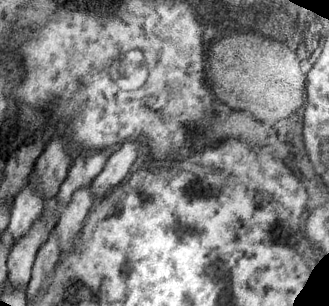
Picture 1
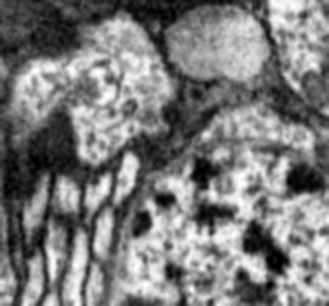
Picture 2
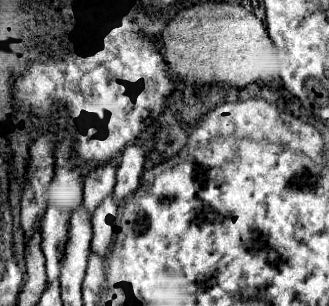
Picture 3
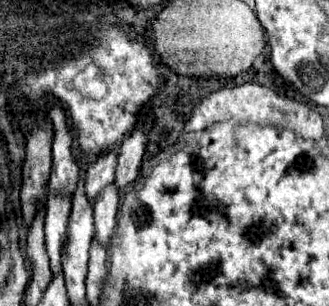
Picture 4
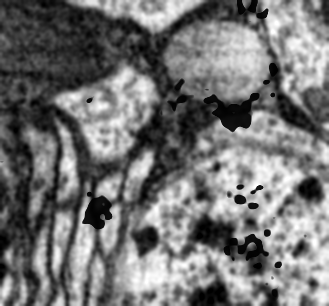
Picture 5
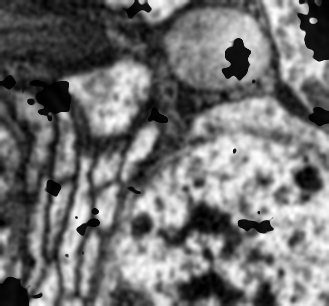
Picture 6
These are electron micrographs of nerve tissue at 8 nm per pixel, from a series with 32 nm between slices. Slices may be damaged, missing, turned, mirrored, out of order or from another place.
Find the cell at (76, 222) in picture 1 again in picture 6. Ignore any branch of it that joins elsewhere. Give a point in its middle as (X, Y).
(107, 201)

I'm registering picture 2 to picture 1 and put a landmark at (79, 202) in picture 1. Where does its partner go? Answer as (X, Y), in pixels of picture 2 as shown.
(104, 228)

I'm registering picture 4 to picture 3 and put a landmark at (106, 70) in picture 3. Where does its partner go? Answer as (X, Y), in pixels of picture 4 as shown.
(98, 65)

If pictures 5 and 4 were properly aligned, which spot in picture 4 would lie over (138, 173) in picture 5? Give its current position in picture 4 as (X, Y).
(132, 150)

